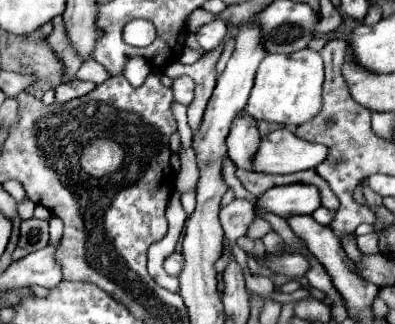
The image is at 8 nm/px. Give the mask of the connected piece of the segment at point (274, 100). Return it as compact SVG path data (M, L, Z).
M310 48L292 54L266 54L260 62L246 112L256 120L268 120L284 126L300 126L314 118L322 106L324 66L320 52Z

